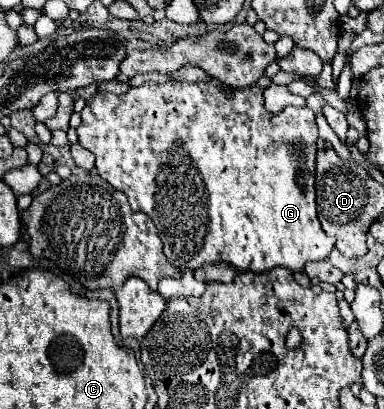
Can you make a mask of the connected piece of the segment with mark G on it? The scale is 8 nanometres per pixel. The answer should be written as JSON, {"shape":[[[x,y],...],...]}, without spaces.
{"shape":[[[167,81],[167,83],[145,83],[141,87],[133,87],[123,95],[115,93],[101,93],[97,91],[87,107],[83,109],[81,125],[77,127],[79,143],[89,149],[95,155],[95,167],[99,169],[99,175],[111,183],[115,189],[123,191],[129,199],[129,207],[133,211],[147,213],[157,233],[163,241],[165,255],[169,263],[173,263],[179,269],[199,269],[203,265],[213,263],[227,263],[235,267],[237,271],[267,271],[273,267],[287,267],[289,271],[303,271],[307,261],[319,261],[327,259],[331,249],[335,247],[335,239],[327,237],[321,229],[317,207],[315,207],[315,153],[317,153],[317,125],[315,125],[315,113],[309,107],[285,107],[281,113],[273,115],[265,111],[263,107],[263,91],[257,85],[251,85],[247,89],[237,89],[233,95],[223,93],[223,85],[219,81],[197,81],[197,83],[185,83],[185,81]]]}

